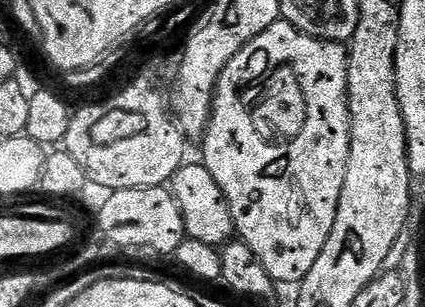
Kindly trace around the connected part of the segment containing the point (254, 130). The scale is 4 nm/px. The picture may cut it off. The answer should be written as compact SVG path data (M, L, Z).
M280 20L265 28L265 32L253 36L253 40L249 40L249 44L245 44L225 64L215 85L215 99L211 102L211 119L201 139L203 145L201 165L209 168L213 180L217 180L229 204L238 241L249 244L249 248L257 255L257 260L261 260L265 272L269 272L269 276L277 284L302 282L309 268L313 268L317 256L321 256L321 248L325 248L325 240L329 240L329 232L333 232L333 220L337 216L337 204L341 200L341 184L345 184L345 168L349 160L350 143L351 113L347 107L347 46L344 43L326 42L314 38L301 32L293 24Z

